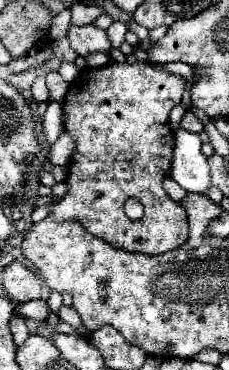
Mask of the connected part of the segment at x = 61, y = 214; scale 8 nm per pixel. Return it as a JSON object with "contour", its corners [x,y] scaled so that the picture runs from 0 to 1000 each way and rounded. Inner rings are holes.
{"contour":[[[590,165],[590,170],[476,170],[459,181],[424,181],[424,186],[397,186],[397,181],[371,181],[336,214],[301,230],[301,246],[284,257],[284,278],[275,278],[275,322],[284,322],[284,349],[310,359],[310,370],[328,376],[336,386],[336,403],[328,403],[328,419],[319,419],[319,441],[301,451],[301,478],[293,478],[293,522],[275,532],[275,543],[258,543],[240,559],[231,559],[231,586],[240,592],[345,592],[362,603],[371,619],[389,619],[415,641],[485,657],[493,668],[520,668],[537,678],[572,678],[572,684],[633,684],[633,689],[703,689],[703,684],[729,684],[729,678],[755,678],[773,668],[790,668],[808,651],[817,651],[817,581],[808,570],[790,565],[782,549],[764,549],[703,505],[703,489],[712,478],[742,473],[747,459],[747,424],[755,424],[755,354],[738,343],[738,300],[782,284],[799,251],[808,251],[808,235],[817,235],[825,214],[808,214],[799,203],[764,203],[764,197],[738,197],[721,186],[694,186],[694,181],[659,181],[659,170],[616,170],[616,165]],[[563,532],[590,532],[616,543],[616,554],[633,559],[633,576],[616,592],[581,597],[546,581],[537,570],[537,554]]]}

